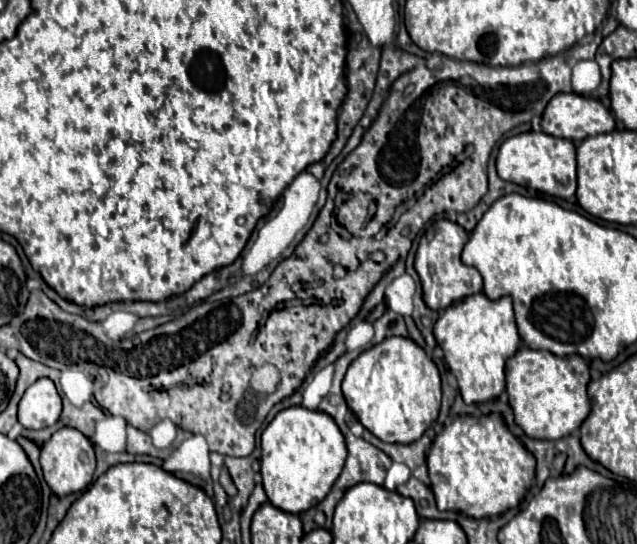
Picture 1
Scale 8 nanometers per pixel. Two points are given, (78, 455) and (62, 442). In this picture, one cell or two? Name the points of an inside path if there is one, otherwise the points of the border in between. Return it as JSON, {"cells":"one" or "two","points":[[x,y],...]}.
{"cells":"one","points":[[70,449]]}

